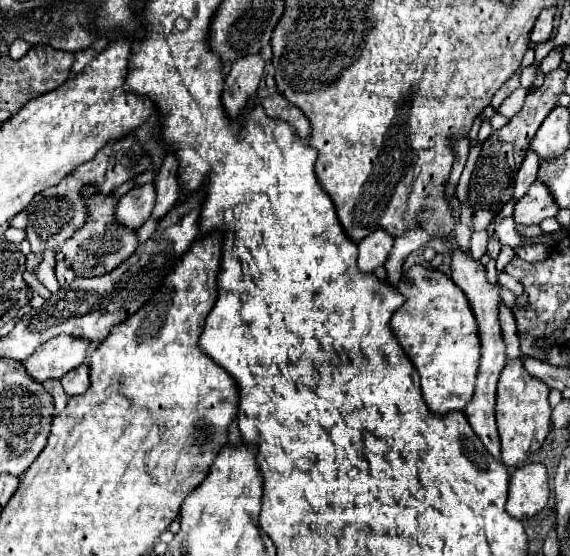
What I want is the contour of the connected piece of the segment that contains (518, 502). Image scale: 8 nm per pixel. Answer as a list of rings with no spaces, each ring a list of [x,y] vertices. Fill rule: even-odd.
[[[525,464],[517,468],[509,484],[507,512],[517,520],[529,520],[547,506],[547,500],[547,468],[543,464]]]

